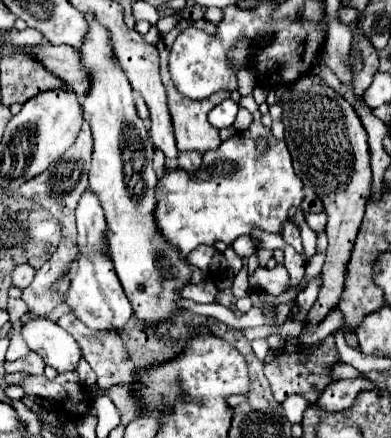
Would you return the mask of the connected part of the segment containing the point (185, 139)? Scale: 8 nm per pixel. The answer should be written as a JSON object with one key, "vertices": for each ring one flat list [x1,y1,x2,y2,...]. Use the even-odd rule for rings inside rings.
{"vertices":[[201,19,195,22,181,20,171,31,160,36,156,48,160,52,160,74,162,74,162,82,164,82,164,88,166,88,166,94,168,94,168,108,170,108,170,116,172,116,172,126,174,126,174,138,176,138,176,144,178,144,178,150,198,150,198,152,206,152,206,150,212,150,212,148,218,148,220,144,220,136,218,136,218,130,210,126,210,122,206,120,208,112,220,104,224,98,228,98,230,94,228,92,216,92,212,94,210,98,206,100,190,100,186,96,180,96,180,92,176,92,176,88,172,86,170,82,170,74,168,74,168,52,170,52,170,46,176,39,180,32,188,27,188,25,195,25,203,29,208,34,215,34,215,25,211,22]]}

